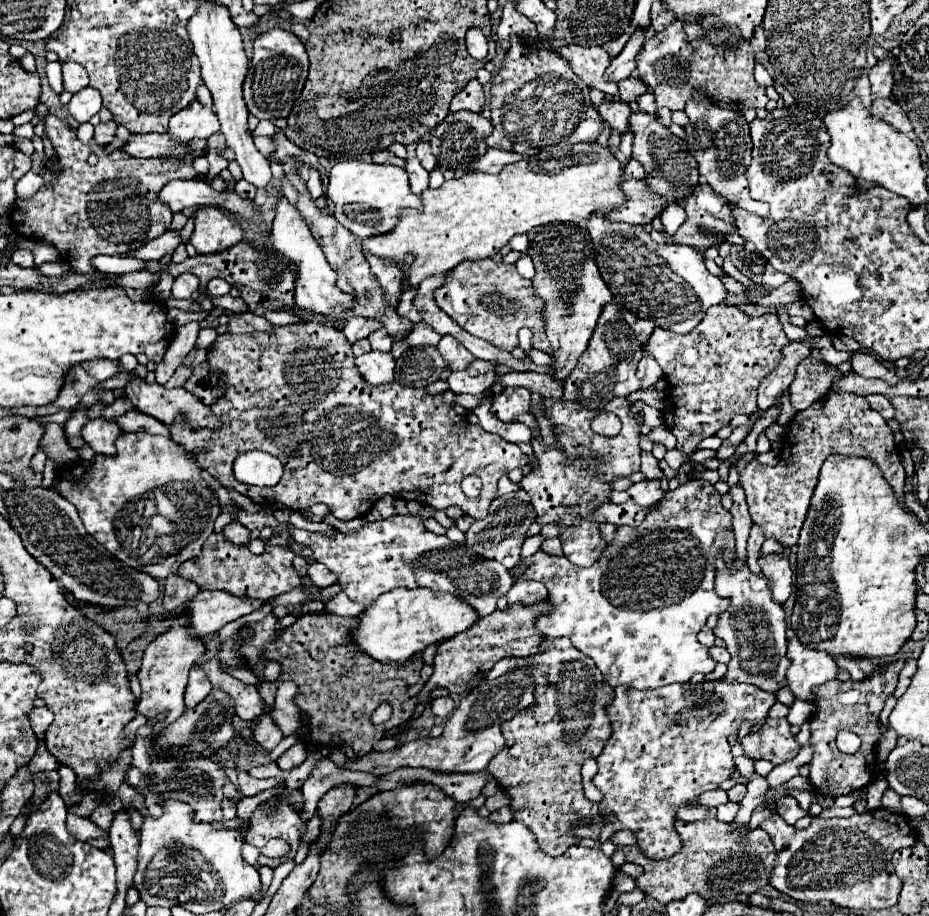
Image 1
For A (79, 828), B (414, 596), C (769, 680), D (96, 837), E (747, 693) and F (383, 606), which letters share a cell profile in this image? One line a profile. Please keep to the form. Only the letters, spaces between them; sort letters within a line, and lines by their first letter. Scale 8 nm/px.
A D
B F
C
E

